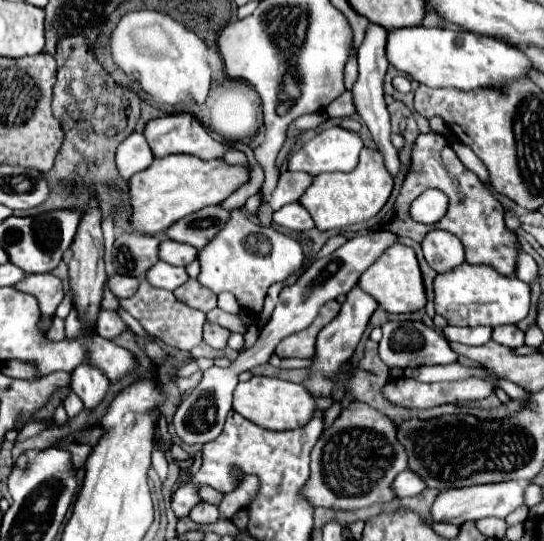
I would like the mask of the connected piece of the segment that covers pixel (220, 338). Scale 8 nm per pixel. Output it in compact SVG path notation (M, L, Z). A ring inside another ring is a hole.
M205 320L205 326L203 326L203 340L205 344L209 344L211 348L225 348L225 342L227 342L227 334L229 330L221 328L219 324L213 324L209 320Z

